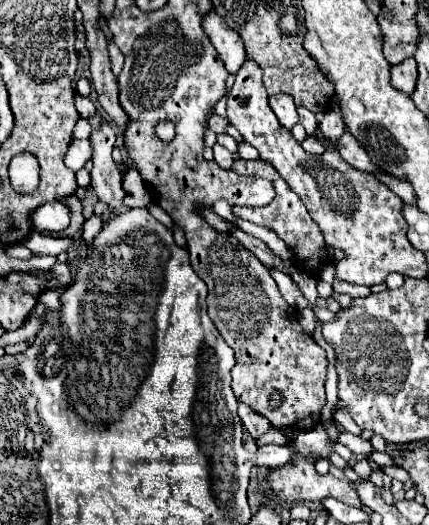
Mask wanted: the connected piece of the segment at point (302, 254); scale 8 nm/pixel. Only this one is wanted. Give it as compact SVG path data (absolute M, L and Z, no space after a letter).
M258 159L258 161L234 161L232 169L236 173L240 173L240 175L258 175L258 177L264 177L264 179L268 179L276 187L274 203L270 203L266 207L256 207L256 209L234 207L232 209L234 215L242 217L246 221L252 221L256 225L262 225L266 229L272 229L286 245L290 245L290 249L294 253L294 263L300 269L318 275L322 263L328 261L328 253L326 253L326 245L324 245L322 233L320 233L320 229L316 229L316 223L312 221L312 217L308 217L308 211L304 209L304 203L300 201L300 197L296 197L292 193L292 189L288 189L288 185L284 185L284 181L280 181L280 177L276 177L276 171L272 169L272 165L264 163L262 159Z

